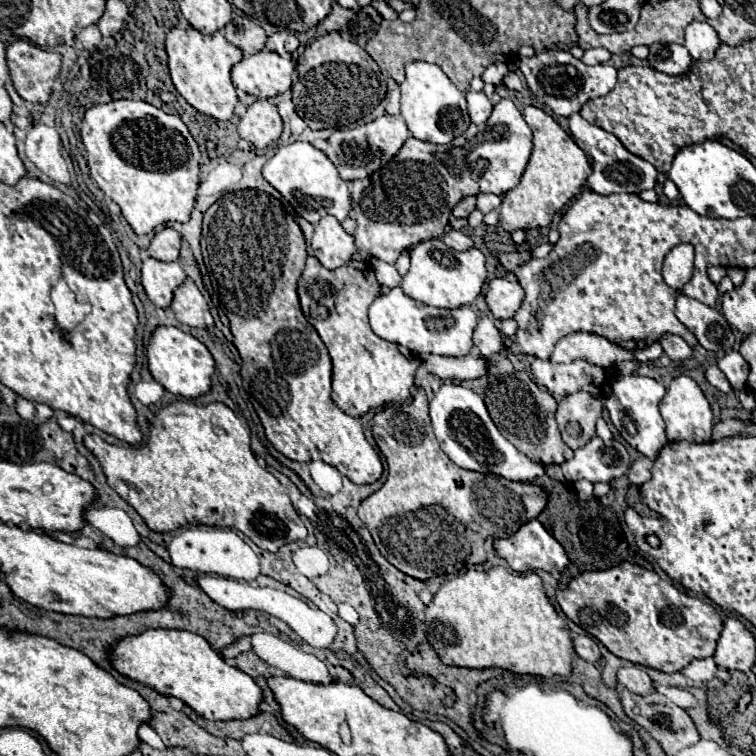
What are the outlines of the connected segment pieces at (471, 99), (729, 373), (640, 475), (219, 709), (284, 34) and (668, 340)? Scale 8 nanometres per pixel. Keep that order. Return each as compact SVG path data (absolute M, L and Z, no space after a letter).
M466 92L468 112L474 124L484 124L492 114L492 102L484 92Z
M740 352L726 354L722 360L718 360L718 368L726 374L726 378L734 390L744 390L748 386L750 368Z
M640 458L640 460L636 460L636 462L630 466L630 472L628 472L630 484L642 486L644 482L650 480L650 476L652 476L652 460Z
M146 630L140 636L124 638L110 656L120 674L142 682L164 696L186 702L192 710L208 720L248 720L260 712L264 700L262 688L226 660L202 638L186 630Z
M281 28L268 38L265 48L266 50L270 50L270 52L280 54L282 58L290 58L297 67L299 57L297 49L299 45L299 40L295 36L294 31Z
M664 334L660 338L660 344L662 344L664 352L668 354L668 358L672 358L672 360L686 360L692 354L692 348L676 334Z

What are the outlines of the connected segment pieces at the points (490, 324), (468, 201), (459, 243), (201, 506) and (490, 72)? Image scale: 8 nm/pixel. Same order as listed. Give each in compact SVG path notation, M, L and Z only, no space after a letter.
M482 316L478 320L478 326L474 330L474 346L480 350L484 356L492 356L504 348L502 336L494 324L494 318Z
M466 196L466 198L462 198L462 200L454 206L452 214L454 214L456 218L468 218L474 208L476 208L476 196Z
M450 228L450 230L442 236L442 242L444 242L446 246L454 248L454 250L468 250L468 248L474 246L474 242L470 240L470 236L466 236L464 232L454 230L454 228Z
M176 400L162 406L154 414L148 442L142 446L114 446L96 434L86 434L84 446L98 458L108 484L130 506L134 506L134 510L154 532L172 532L186 524L234 528L248 536L258 548L268 552L276 552L280 546L308 536L304 522L286 494L286 488L268 470L258 466L250 450L250 430L244 418L236 416L222 402L196 406L188 400Z
M492 64L482 74L482 80L488 82L488 84L494 84L494 86L500 86L502 80L504 80L504 76L510 74L510 72L514 72L514 68L508 66L508 64Z

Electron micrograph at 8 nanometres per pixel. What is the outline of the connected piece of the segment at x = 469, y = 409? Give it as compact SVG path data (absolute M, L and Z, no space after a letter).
M444 382L440 390L430 400L430 418L434 434L440 442L440 448L446 452L446 456L466 470L476 472L490 472L504 476L508 480L522 480L532 482L534 478L544 474L544 468L532 460L528 460L522 452L518 452L506 436L500 434L500 430L494 426L484 400L474 394L472 390L466 390L462 386L456 386L452 382Z

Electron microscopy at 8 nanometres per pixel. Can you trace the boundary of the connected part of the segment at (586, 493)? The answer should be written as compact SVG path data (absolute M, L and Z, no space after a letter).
M578 480L578 482L574 484L574 488L576 488L580 500L590 500L590 498L594 498L594 484L592 484L592 482L588 482L588 480Z

